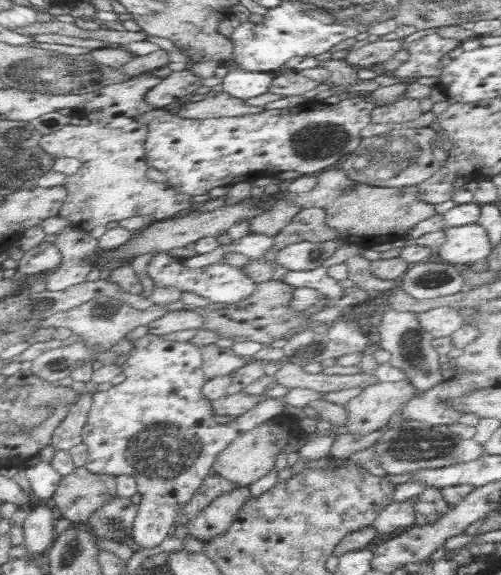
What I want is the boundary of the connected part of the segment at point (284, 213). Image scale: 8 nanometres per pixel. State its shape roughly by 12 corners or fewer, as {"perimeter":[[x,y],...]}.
{"perimeter":[[277,201],[251,220],[249,233],[274,238],[301,210]]}

